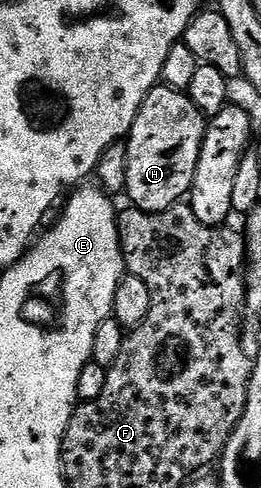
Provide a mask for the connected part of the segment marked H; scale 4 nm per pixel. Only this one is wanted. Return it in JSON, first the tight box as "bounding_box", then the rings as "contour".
{"bounding_box":[125,85,205,211],"contour":[[[157,85],[145,97],[145,101],[139,106],[137,117],[131,126],[131,134],[126,140],[127,145],[127,189],[125,192],[126,198],[131,198],[130,202],[138,207],[141,211],[164,211],[169,209],[175,203],[180,202],[190,192],[193,185],[193,177],[197,169],[197,161],[201,153],[201,145],[203,144],[203,132],[205,130],[205,117],[197,109],[197,105],[193,105],[193,101],[187,96],[186,91],[175,91],[166,85]]]}

